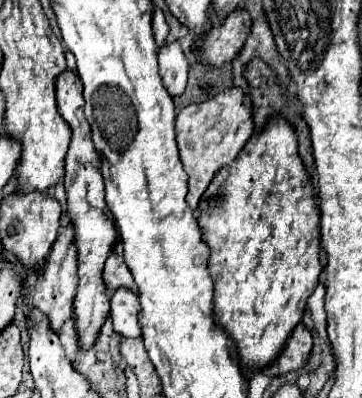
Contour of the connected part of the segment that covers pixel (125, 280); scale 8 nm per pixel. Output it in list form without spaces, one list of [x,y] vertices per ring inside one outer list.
[[[117,242],[117,246],[111,252],[111,256],[107,258],[103,278],[105,278],[105,284],[107,284],[107,288],[111,292],[115,292],[119,288],[127,288],[127,290],[137,294],[137,284],[133,282],[133,276],[129,274],[129,268],[125,266],[125,260],[123,260],[121,242]]]

